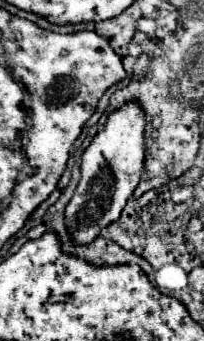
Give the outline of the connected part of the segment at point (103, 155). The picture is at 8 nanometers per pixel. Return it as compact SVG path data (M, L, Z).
M136 103L110 113L104 129L94 137L82 155L82 179L66 205L66 229L74 245L92 243L104 227L116 221L140 183L144 163L144 115Z

